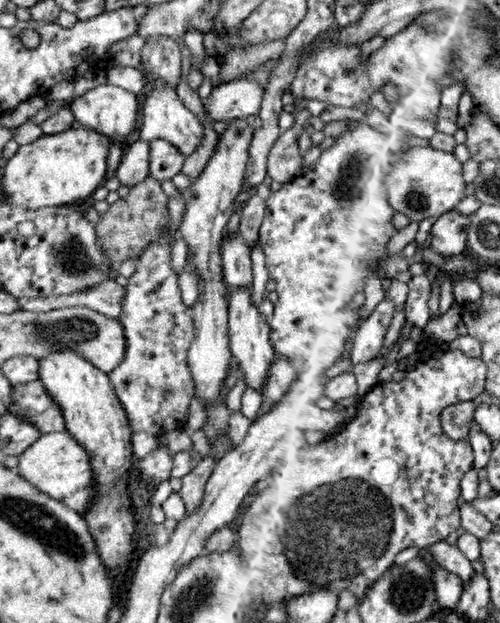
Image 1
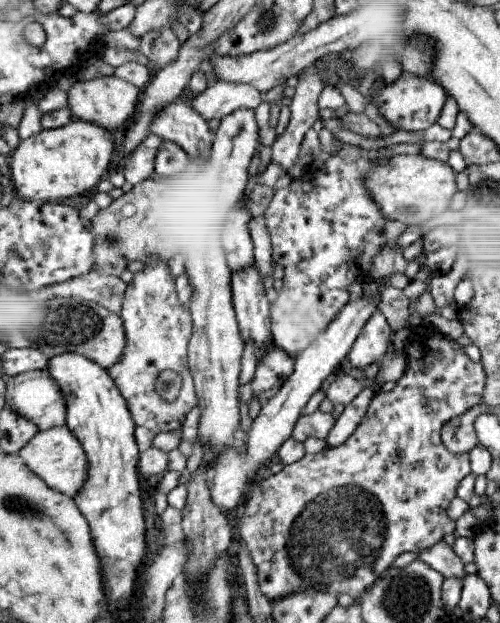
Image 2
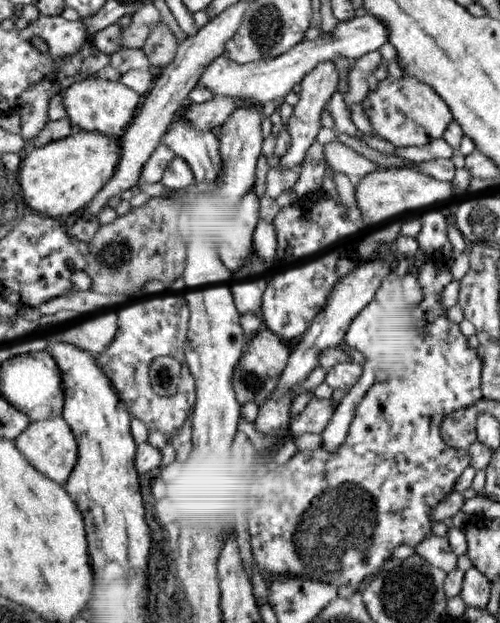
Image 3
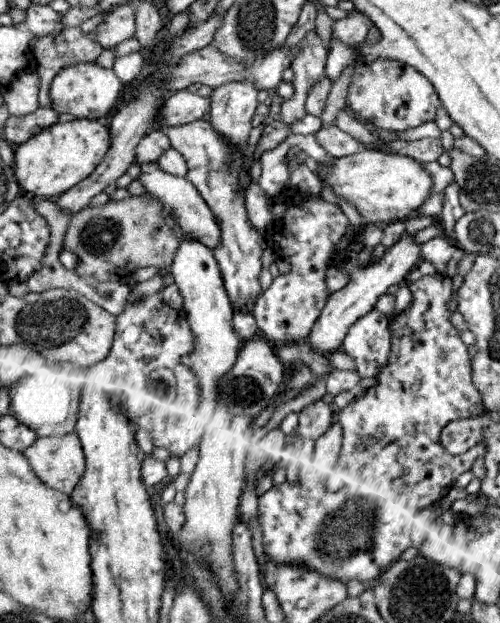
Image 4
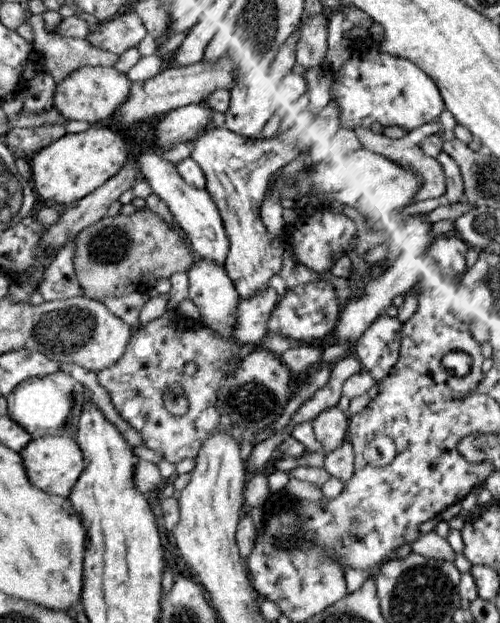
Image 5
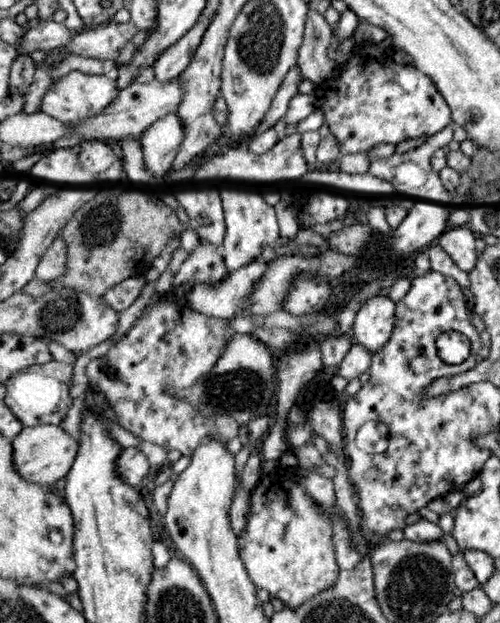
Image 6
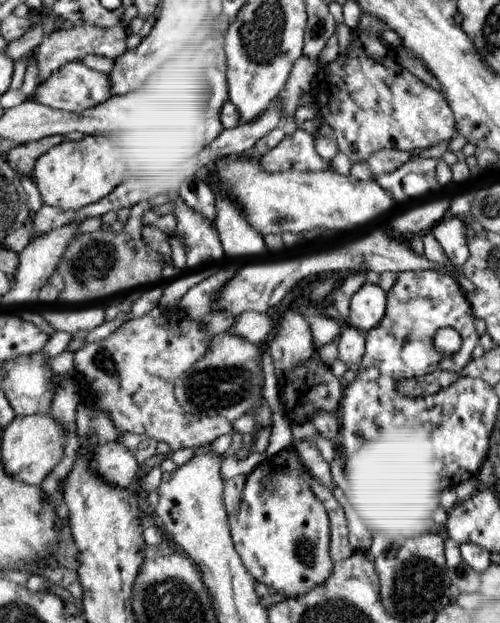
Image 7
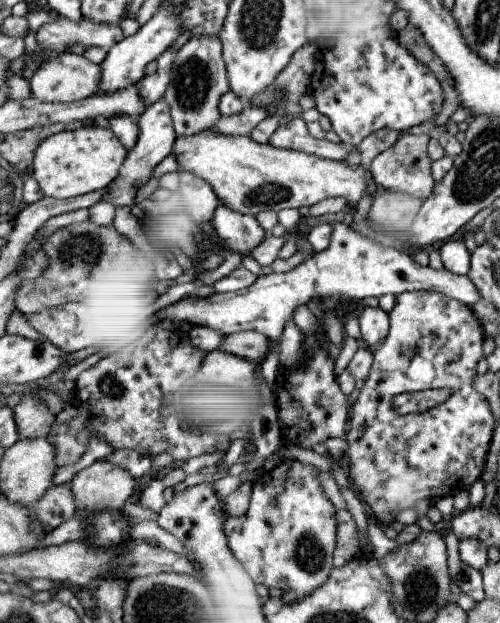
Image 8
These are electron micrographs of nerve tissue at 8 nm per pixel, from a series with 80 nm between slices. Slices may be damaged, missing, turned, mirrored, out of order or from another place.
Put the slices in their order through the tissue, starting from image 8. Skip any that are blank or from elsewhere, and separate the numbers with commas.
8, 7, 6, 5, 4, 3, 2, 1

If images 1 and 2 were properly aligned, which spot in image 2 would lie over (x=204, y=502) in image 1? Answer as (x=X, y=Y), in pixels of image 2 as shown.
(x=207, y=496)

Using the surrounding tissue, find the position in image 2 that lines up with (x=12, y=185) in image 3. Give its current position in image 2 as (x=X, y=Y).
(x=8, y=172)

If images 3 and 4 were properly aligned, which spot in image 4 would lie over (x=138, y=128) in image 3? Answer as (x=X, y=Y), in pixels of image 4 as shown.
(x=128, y=116)

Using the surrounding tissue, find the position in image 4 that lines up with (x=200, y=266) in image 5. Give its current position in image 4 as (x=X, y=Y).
(x=187, y=258)

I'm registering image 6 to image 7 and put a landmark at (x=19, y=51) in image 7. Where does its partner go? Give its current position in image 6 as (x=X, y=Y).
(x=16, y=60)

